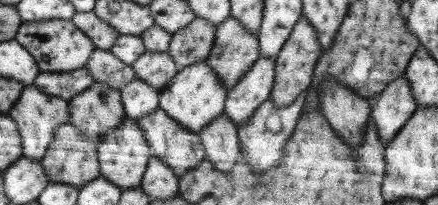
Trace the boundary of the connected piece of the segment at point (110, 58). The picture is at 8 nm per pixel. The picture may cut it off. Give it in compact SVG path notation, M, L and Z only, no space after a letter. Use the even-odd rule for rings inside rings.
M96 49L90 61L86 63L86 67L94 76L95 81L119 90L135 78L132 65L123 63L123 60L107 49Z

